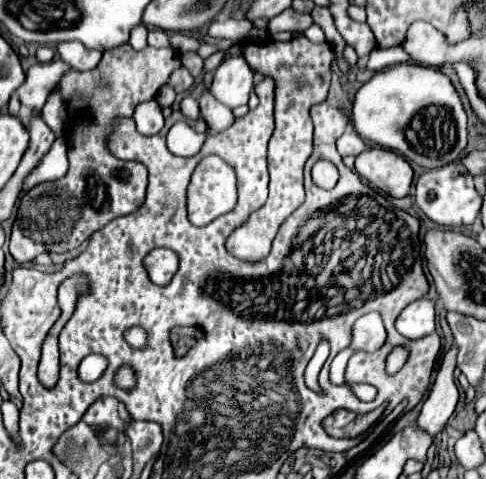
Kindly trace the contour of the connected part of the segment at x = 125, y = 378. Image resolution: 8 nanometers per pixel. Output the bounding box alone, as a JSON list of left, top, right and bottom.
[115,369,135,389]

